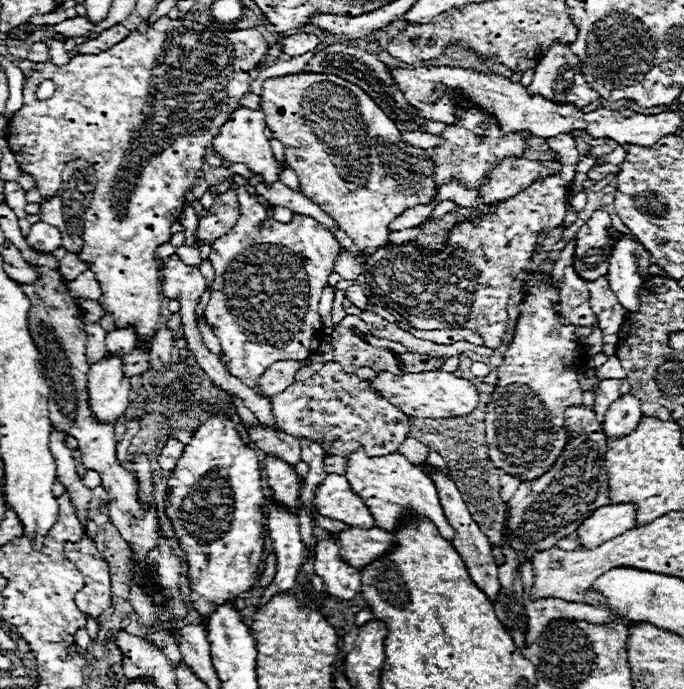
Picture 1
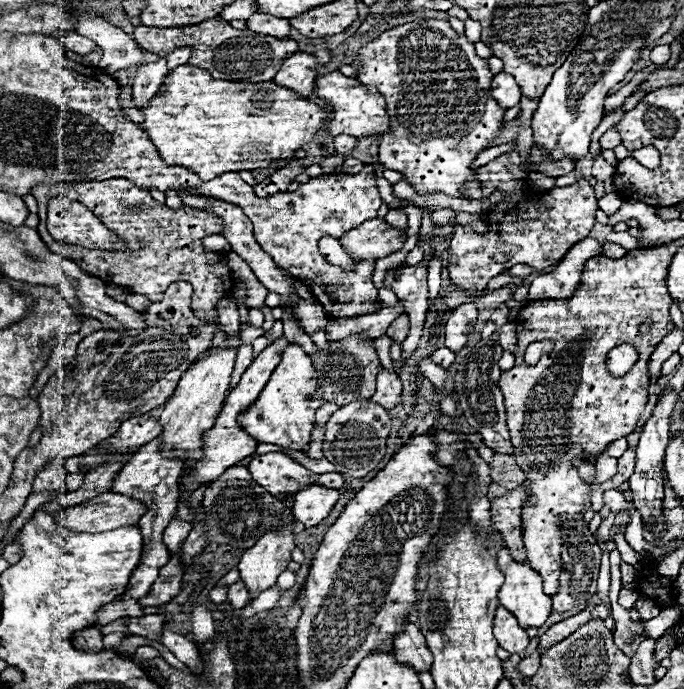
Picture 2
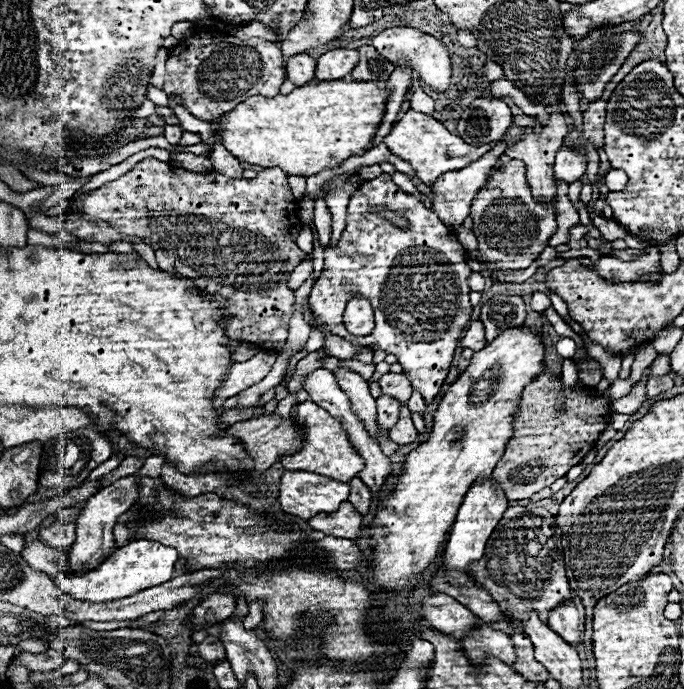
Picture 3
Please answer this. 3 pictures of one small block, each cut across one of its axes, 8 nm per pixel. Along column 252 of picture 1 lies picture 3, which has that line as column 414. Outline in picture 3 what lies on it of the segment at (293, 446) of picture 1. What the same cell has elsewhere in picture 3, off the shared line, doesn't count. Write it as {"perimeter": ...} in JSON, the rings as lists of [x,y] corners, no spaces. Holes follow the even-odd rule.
{"perimeter":[[[406,406],[400,410],[400,420],[390,428],[390,440],[400,444],[400,446],[406,446],[406,444],[412,444],[416,442],[418,438],[418,432],[412,424],[412,418],[410,418],[410,410],[406,410]]]}

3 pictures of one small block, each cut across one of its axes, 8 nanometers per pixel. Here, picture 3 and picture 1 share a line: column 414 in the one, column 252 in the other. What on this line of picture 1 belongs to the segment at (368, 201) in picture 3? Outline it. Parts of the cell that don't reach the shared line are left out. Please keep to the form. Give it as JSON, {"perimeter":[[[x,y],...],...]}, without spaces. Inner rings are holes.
{"perimeter":[[[242,186],[232,188],[240,190],[240,222],[224,238],[212,242],[208,258],[216,276],[204,318],[220,340],[222,364],[258,392],[262,374],[276,358],[306,360],[322,344],[324,326],[318,304],[322,288],[334,272],[340,244],[308,216],[294,214],[288,224],[266,218],[266,208]]]}

